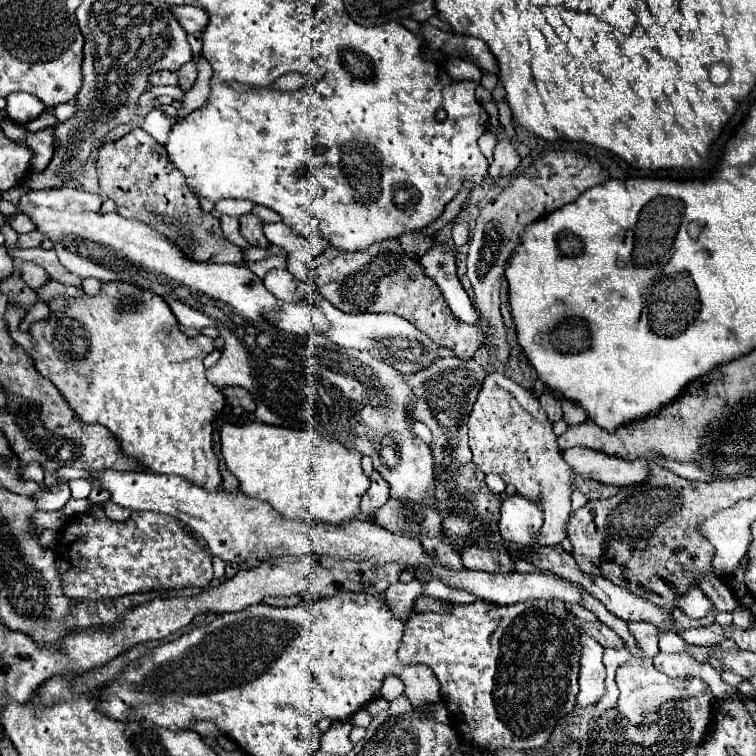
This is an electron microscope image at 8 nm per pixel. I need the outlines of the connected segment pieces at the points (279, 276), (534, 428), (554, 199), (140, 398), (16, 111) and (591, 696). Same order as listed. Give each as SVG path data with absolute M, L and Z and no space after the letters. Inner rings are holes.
M272 269L264 277L264 287L280 301L286 303L312 303L316 284L298 281L288 269Z
M504 373L488 375L468 417L468 437L474 455L472 461L484 473L498 473L502 481L512 483L520 495L542 503L544 525L540 527L538 543L544 547L560 545L566 537L564 525L570 517L574 473L562 459L552 423L534 393Z
M548 151L534 159L530 167L526 167L520 175L512 177L510 185L504 187L494 201L488 201L476 219L476 227L472 231L470 249L468 249L468 277L472 281L476 293L476 309L480 319L490 325L486 327L488 341L496 347L496 357L508 357L508 343L504 339L504 325L500 315L500 283L506 269L506 263L514 255L516 247L520 245L520 233L538 221L542 215L546 217L550 211L564 207L576 201L586 189L608 181L608 171L592 157L570 153L570 151Z
M102 283L100 293L94 297L56 297L50 303L50 315L30 325L30 337L36 369L62 391L84 423L108 427L120 449L136 457L148 471L180 475L206 489L220 487L222 477L212 451L212 433L216 413L224 407L226 395L220 387L208 383L202 363L214 349L214 341L206 335L184 335L178 319L160 295L140 291L140 287L132 287L130 283Z
M12 93L6 97L6 101L8 101L6 107L8 117L18 123L28 123L44 111L44 103L40 103L40 99L28 93Z
M580 631L580 647L582 647L578 677L580 693L576 699L580 707L586 707L600 701L600 697L604 695L604 675L606 675L602 665L604 647L584 631Z

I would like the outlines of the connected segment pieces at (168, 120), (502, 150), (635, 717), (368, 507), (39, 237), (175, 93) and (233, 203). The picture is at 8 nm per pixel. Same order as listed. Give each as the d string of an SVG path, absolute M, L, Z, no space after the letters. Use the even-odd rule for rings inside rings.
M152 109L152 111L148 113L148 117L144 119L144 123L142 123L142 129L144 129L146 133L150 133L160 145L166 145L168 133L170 133L170 129L172 129L172 125L174 125L176 119L182 119L182 113L180 113L180 111L178 111L176 117L168 117L168 115L166 115L164 111L160 111L160 109Z
M500 135L500 141L494 149L494 161L492 161L488 173L496 181L500 177L512 175L512 171L518 167L518 163L520 163L520 155L516 151L516 145L506 135Z
M580 589L580 593L582 593L582 597L584 597L584 607L590 609L590 611L594 611L596 617L598 617L602 623L606 623L610 629L614 629L614 631L624 639L628 651L632 653L632 659L630 659L626 665L620 665L620 667L616 669L616 685L618 685L618 689L620 689L620 699L618 699L616 709L618 709L618 713L620 713L622 717L630 719L632 723L640 723L644 713L656 709L656 707L658 707L660 703L664 703L666 699L678 699L678 697L690 699L690 697L696 697L696 695L702 695L704 691L708 691L708 685L706 685L702 679L694 679L694 677L676 677L676 679L672 679L672 677L666 677L664 673L656 671L654 665L652 665L652 659L644 655L644 651L638 647L636 639L630 635L628 623L624 623L624 621L616 619L612 613L608 613L606 607L604 607L602 603L598 603L598 599L594 599L590 593L586 593L586 591L582 591L582 589Z
M372 471L370 475L370 489L364 493L364 499L362 499L362 515L366 517L368 513L376 511L378 507L382 507L386 501L388 501L388 483L384 483L384 479L380 477L380 473Z
M32 231L32 233L26 233L26 235L20 235L20 247L40 247L42 241L46 239L44 233L40 231Z
M148 85L146 87L146 91L150 91L150 93L154 93L156 97L162 95L168 95L172 97L173 100L182 101L183 97L185 96L186 92L182 91L178 86L154 86Z
M222 199L215 205L215 209L222 215L240 217L247 214L254 207L254 203L248 200Z

